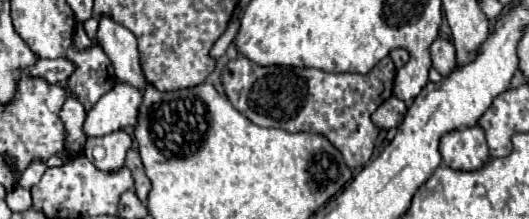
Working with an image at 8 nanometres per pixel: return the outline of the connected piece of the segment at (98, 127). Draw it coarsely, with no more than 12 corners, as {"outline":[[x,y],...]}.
{"outline":[[116,82],[88,112],[86,136],[132,128],[142,92]]}

